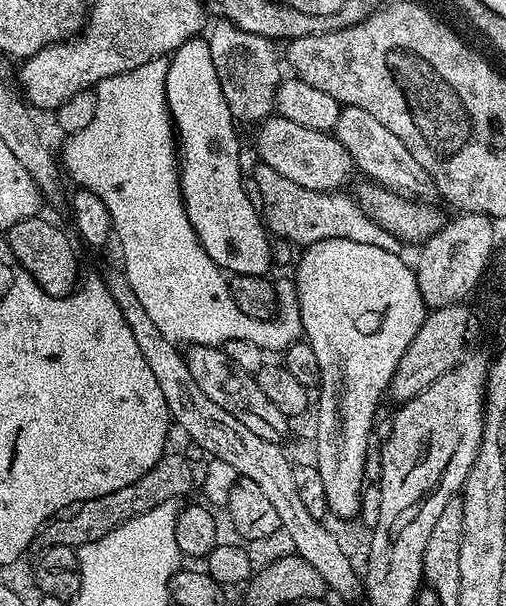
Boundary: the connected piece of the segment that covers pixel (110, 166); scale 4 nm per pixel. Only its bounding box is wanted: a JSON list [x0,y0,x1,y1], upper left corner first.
[62,57,303,352]

